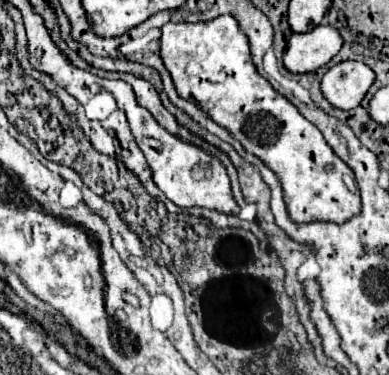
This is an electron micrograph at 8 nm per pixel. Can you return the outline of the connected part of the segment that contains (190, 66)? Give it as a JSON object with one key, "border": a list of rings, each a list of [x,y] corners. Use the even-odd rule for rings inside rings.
{"border":[[[218,16],[198,24],[164,24],[160,58],[170,72],[180,98],[192,98],[208,118],[226,128],[246,152],[260,158],[278,176],[292,222],[344,224],[360,212],[360,196],[350,192],[342,180],[348,166],[326,144],[320,130],[256,72],[248,38],[240,32],[238,22],[232,16]],[[204,80],[208,80],[208,84],[214,82],[214,90],[204,90]]]}

